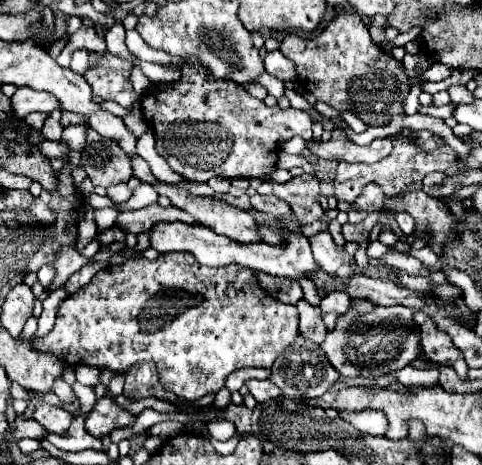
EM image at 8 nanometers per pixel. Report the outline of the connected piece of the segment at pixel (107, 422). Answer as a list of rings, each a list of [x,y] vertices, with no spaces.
[[[103,396],[97,400],[93,410],[87,414],[85,430],[95,438],[103,438],[103,436],[111,434],[111,430],[115,430],[115,428],[129,426],[133,422],[133,418],[135,416],[129,414],[127,410],[123,410],[113,398]]]

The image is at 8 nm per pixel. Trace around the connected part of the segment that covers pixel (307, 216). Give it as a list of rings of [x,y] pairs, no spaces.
[[[303,173],[296,180],[289,180],[285,184],[273,186],[273,196],[285,200],[291,210],[295,212],[301,228],[313,224],[323,216],[321,204],[319,204],[319,180],[315,174]]]

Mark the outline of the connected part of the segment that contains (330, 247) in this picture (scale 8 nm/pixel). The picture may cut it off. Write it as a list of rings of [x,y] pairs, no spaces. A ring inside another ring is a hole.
[[[319,232],[311,236],[309,242],[321,270],[331,278],[339,280],[341,284],[349,284],[351,278],[357,276],[357,272],[353,272],[353,256],[349,256],[343,246],[337,246],[329,232]]]

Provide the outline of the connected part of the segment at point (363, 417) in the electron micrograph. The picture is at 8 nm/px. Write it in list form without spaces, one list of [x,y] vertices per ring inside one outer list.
[[[367,410],[367,412],[339,412],[339,416],[353,424],[357,430],[363,434],[373,434],[373,436],[383,436],[387,432],[387,416],[377,410]]]

